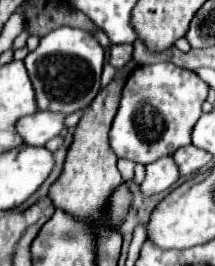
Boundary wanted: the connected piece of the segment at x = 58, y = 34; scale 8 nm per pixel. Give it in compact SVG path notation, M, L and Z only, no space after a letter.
M57 27L49 31L49 35L41 37L37 49L25 57L25 67L35 89L39 111L69 115L89 107L101 89L99 81L103 61L103 47L87 31L75 27Z

